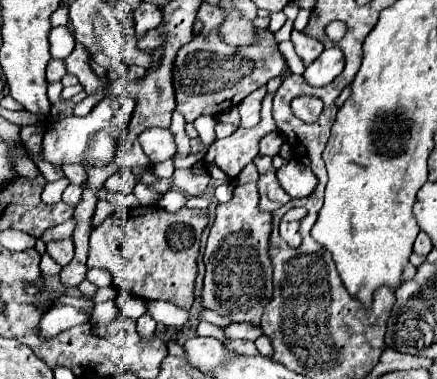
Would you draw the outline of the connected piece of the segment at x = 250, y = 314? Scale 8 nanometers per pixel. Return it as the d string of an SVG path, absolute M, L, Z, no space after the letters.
M237 184L233 190L233 198L225 204L219 204L215 210L215 220L209 230L209 238L205 244L205 280L201 290L201 304L207 310L217 312L219 316L231 318L233 322L249 322L259 326L265 306L273 298L273 264L269 258L269 234L271 234L271 214L261 212L257 208L257 184Z

